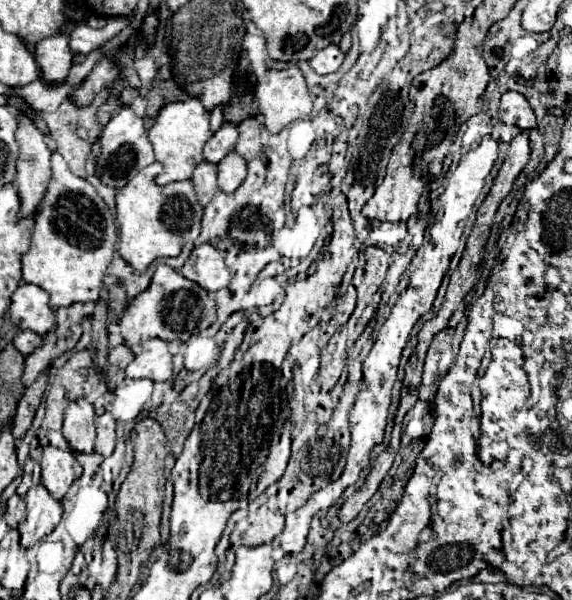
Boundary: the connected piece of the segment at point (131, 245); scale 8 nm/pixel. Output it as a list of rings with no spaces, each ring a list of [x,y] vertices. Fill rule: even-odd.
[[[153,163],[141,169],[127,185],[115,191],[117,223],[119,223],[119,255],[133,267],[135,273],[145,273],[147,267],[161,257],[177,257],[185,243],[199,237],[203,207],[197,201],[191,181],[175,181],[157,185],[155,177],[161,165]]]

